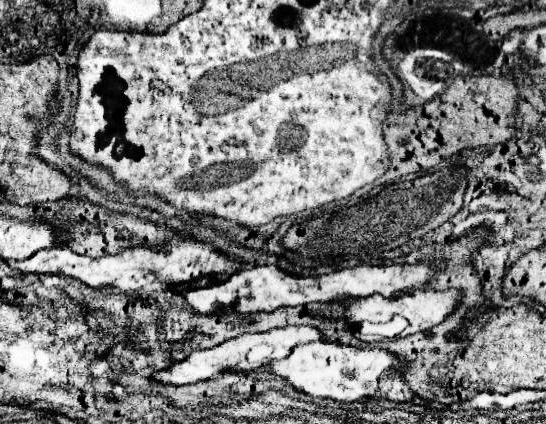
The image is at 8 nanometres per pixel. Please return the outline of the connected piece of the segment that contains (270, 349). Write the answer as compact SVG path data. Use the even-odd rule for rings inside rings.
M287 326L287 328L275 328L269 332L259 332L259 334L241 334L237 338L231 338L219 346L207 348L207 350L195 350L191 352L185 360L175 362L169 368L163 368L161 372L153 374L151 378L161 382L161 384L193 384L193 382L201 382L201 380L209 380L219 376L225 370L241 370L241 372L251 372L257 370L269 362L275 360L283 360L285 356L289 356L289 352L299 346L299 344L307 344L307 342L315 342L319 340L323 334L311 326Z

